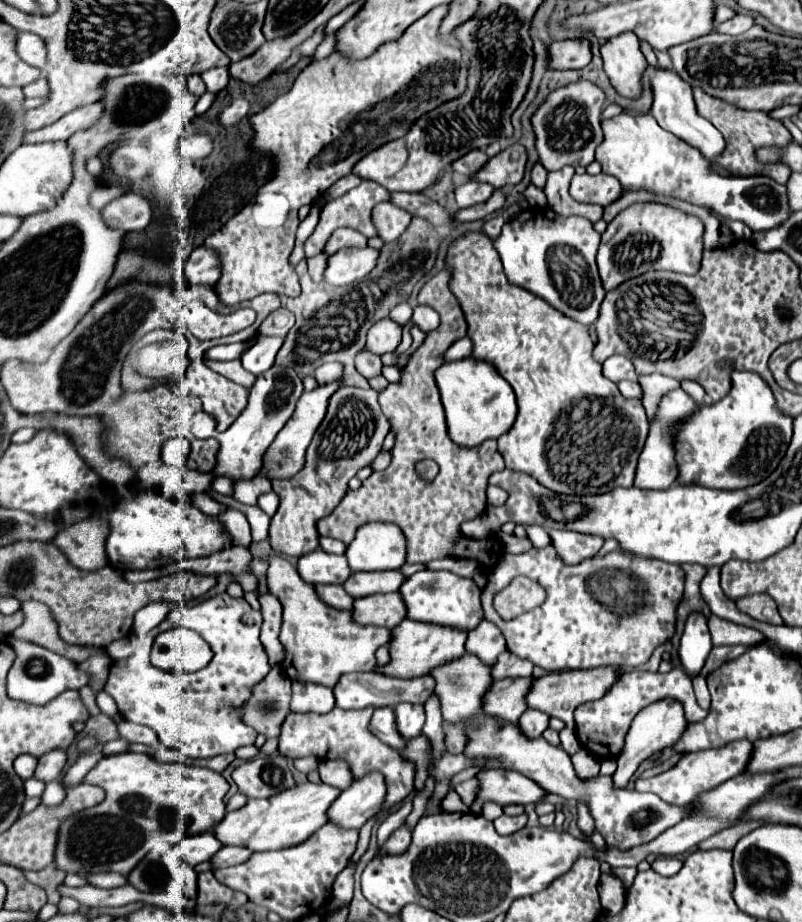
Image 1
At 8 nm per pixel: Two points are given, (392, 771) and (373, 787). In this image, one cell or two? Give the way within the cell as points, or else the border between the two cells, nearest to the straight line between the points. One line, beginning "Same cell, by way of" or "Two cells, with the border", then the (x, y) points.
Two cells, with the border (354, 780), (362, 779), (365, 775), (372, 772), (380, 772), (383, 774), (386, 785), (386, 793), (379, 812), (376, 812), (358, 830)

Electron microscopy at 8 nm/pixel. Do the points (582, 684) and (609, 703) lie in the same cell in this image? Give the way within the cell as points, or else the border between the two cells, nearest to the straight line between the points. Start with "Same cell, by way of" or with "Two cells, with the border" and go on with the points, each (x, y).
Two cells, with the border (575, 728), (575, 709), (583, 703), (600, 699), (608, 691), (608, 688), (611, 688), (612, 684), (615, 683), (616, 676), (619, 676), (621, 671)

